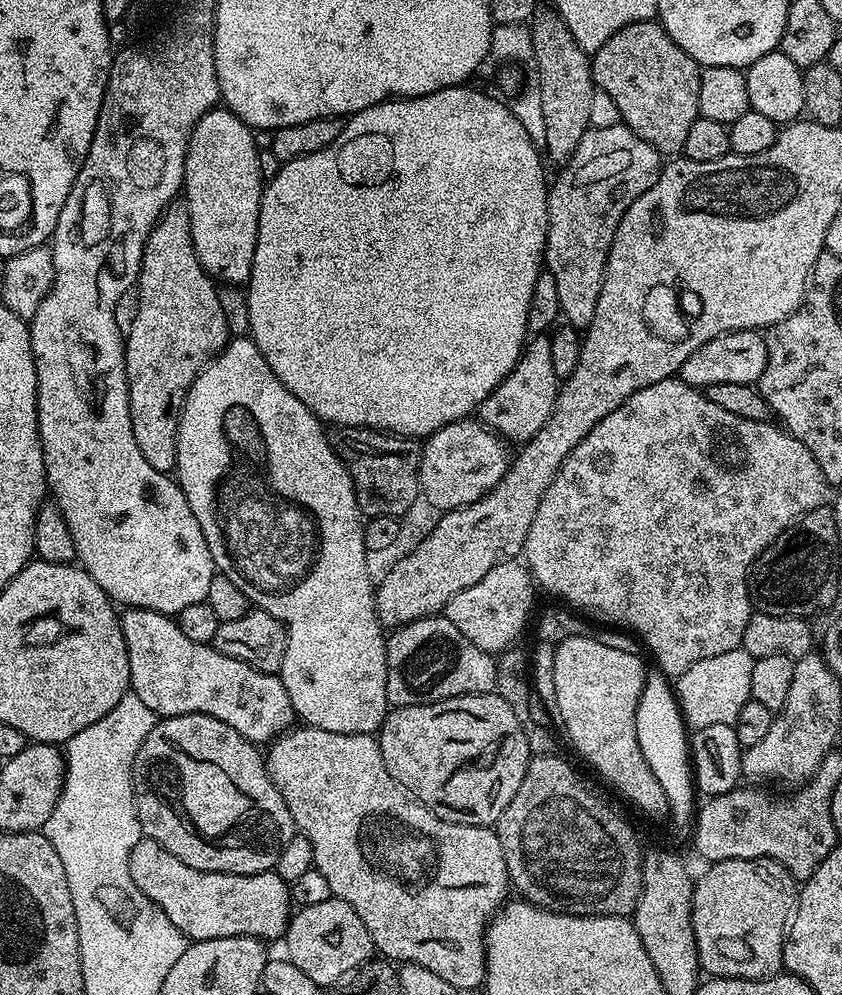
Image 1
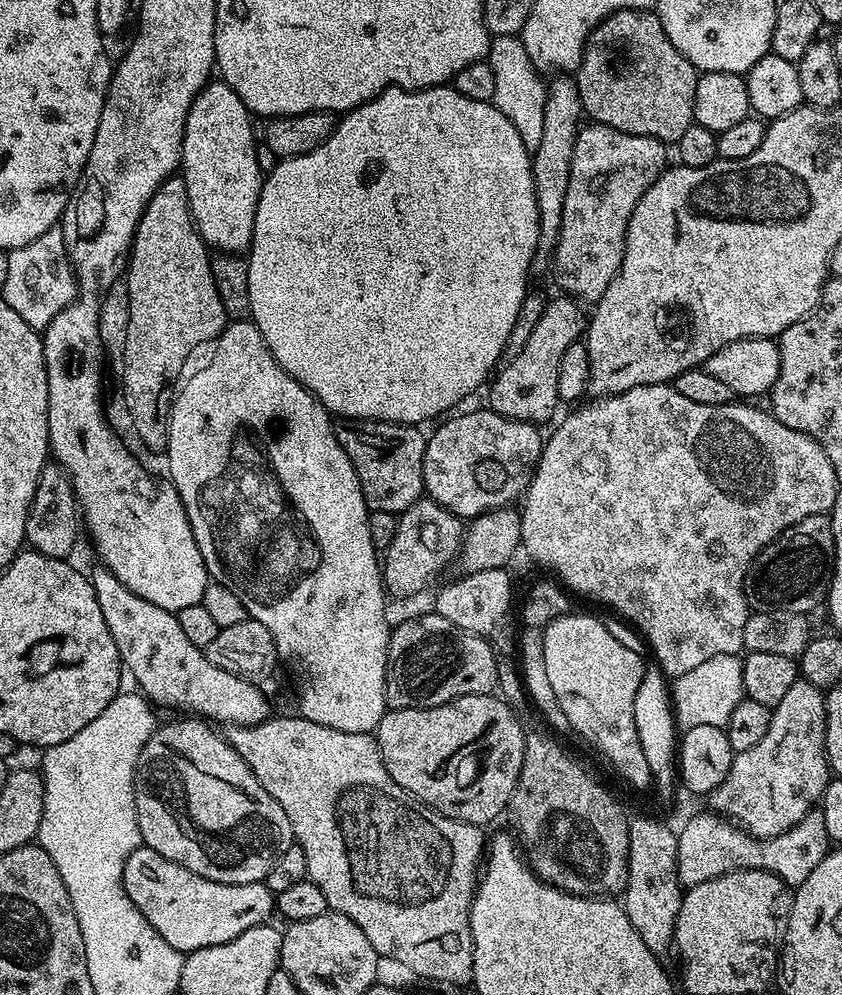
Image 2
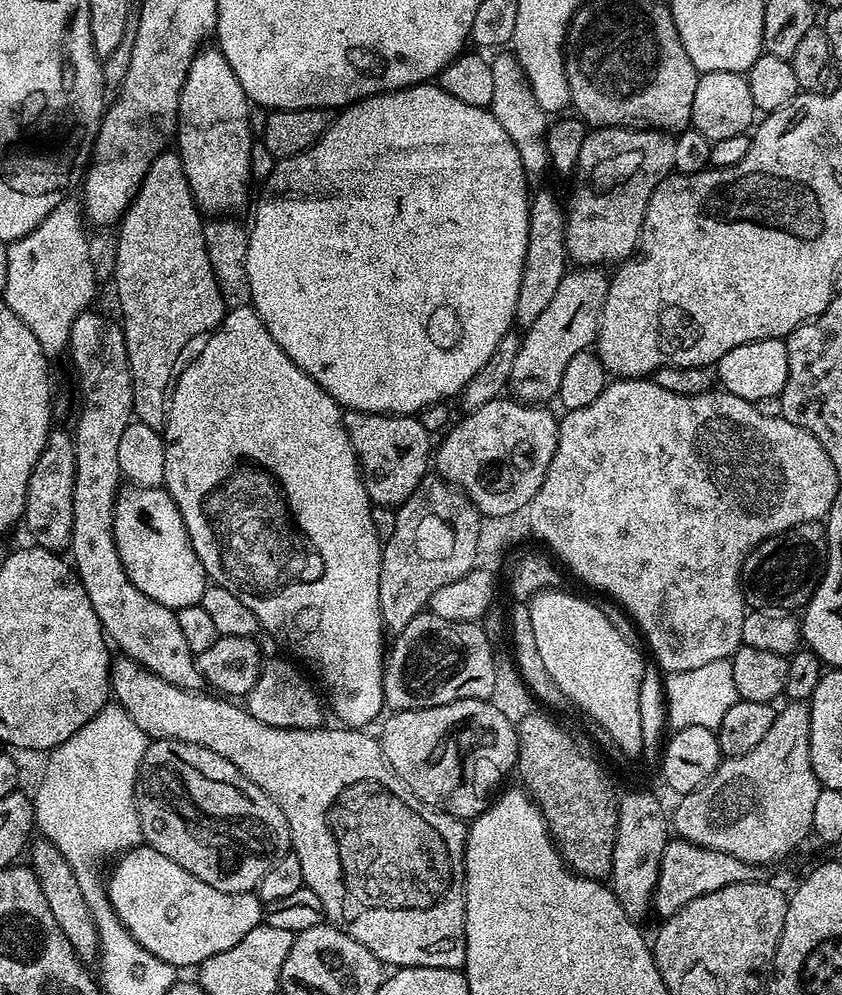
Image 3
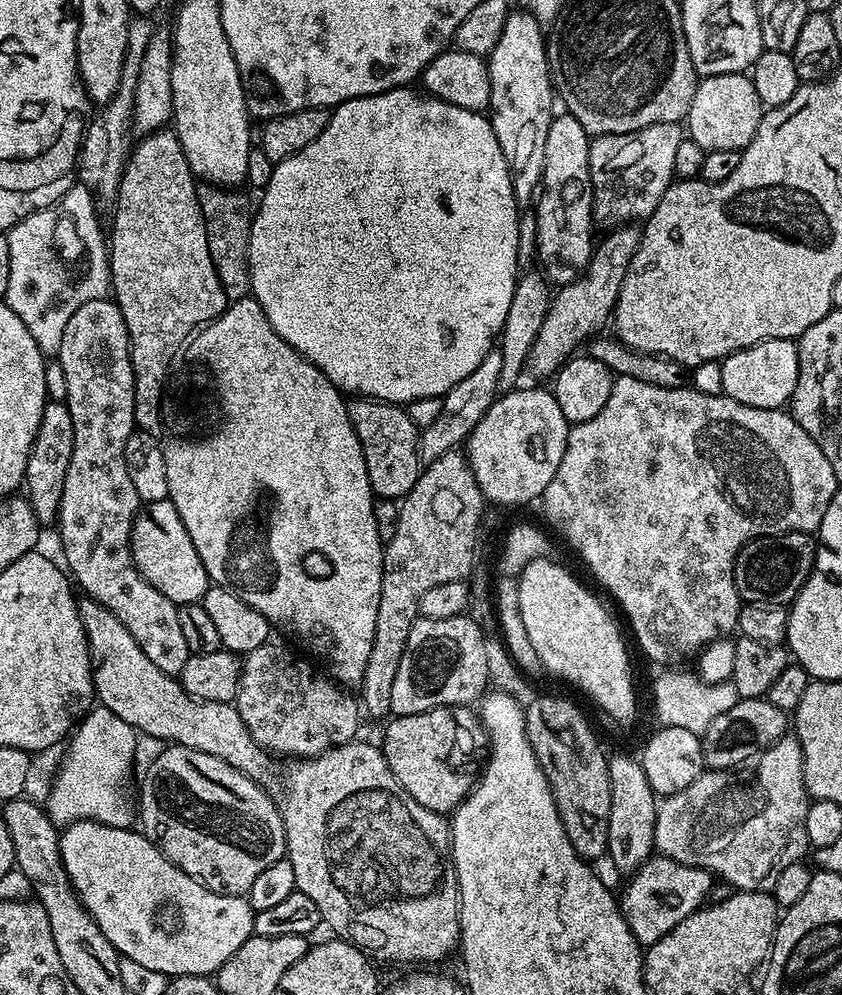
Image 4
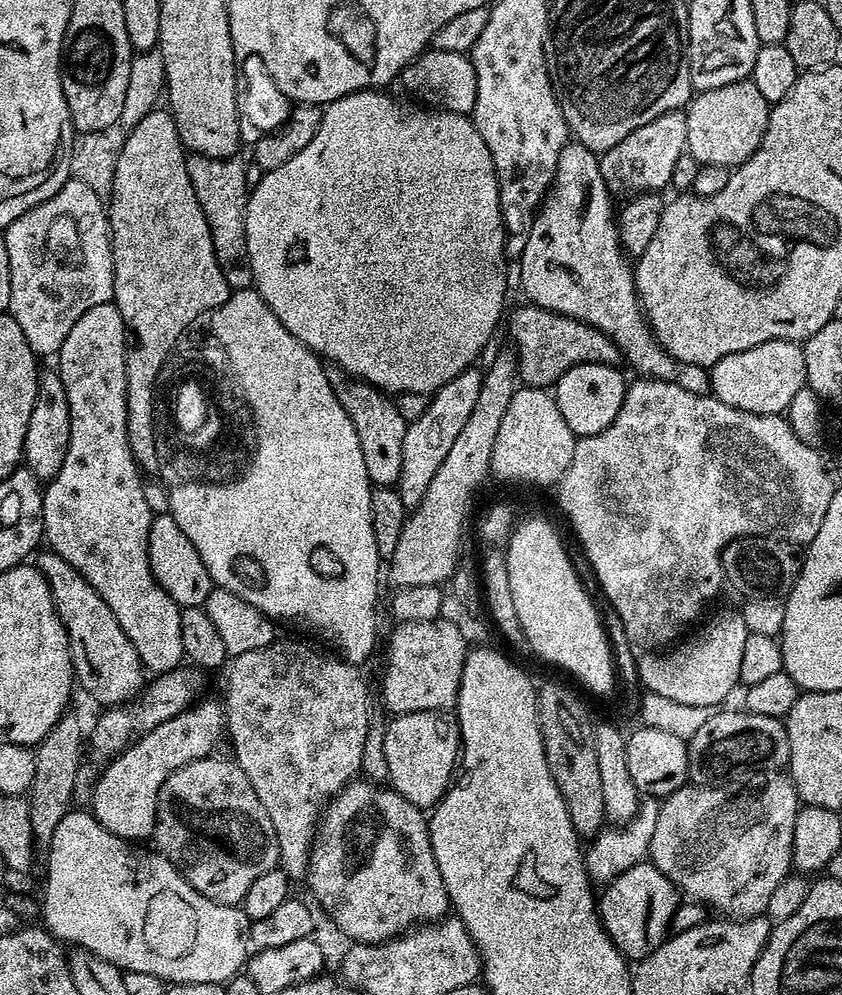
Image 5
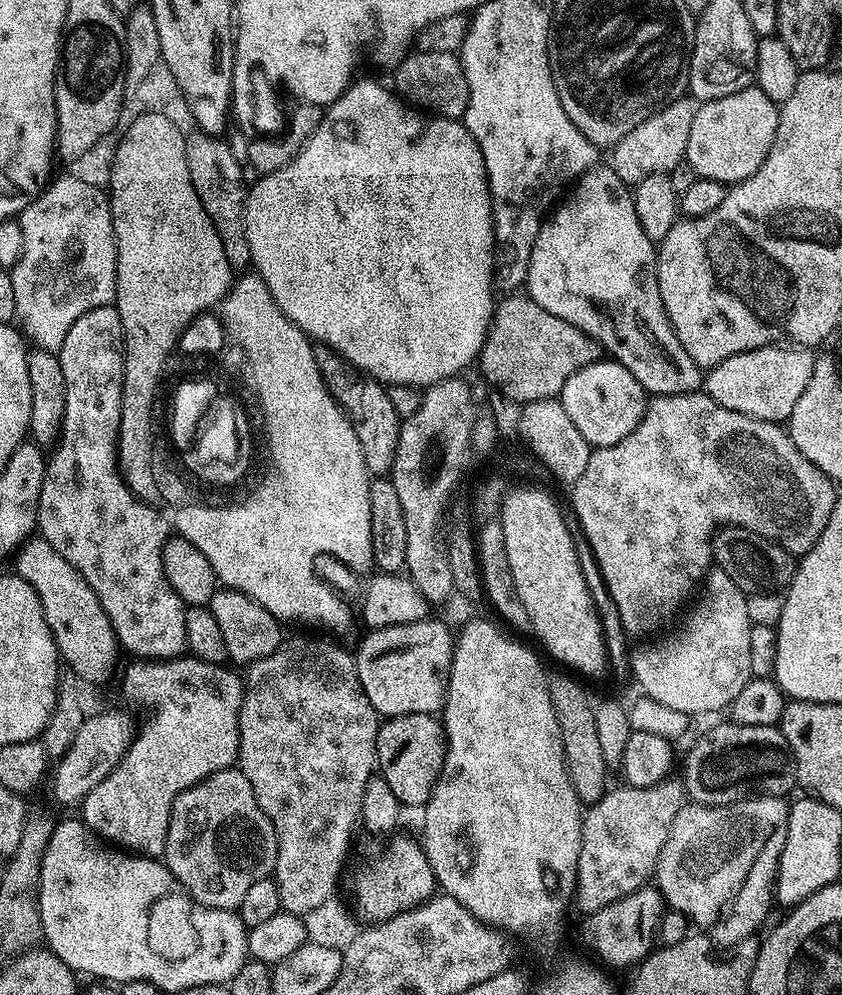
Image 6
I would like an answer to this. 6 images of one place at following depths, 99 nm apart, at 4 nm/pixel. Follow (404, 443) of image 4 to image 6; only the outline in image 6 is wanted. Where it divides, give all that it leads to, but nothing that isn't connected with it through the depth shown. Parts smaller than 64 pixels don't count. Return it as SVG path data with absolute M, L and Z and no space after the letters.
M313 343L312 353L314 362L318 366L318 374L328 387L328 393L336 399L336 403L352 423L352 429L360 443L362 458L369 473L376 478L391 473L392 463L398 450L402 421L398 410L394 410L394 402L390 402L388 388L373 376L349 364L330 346Z

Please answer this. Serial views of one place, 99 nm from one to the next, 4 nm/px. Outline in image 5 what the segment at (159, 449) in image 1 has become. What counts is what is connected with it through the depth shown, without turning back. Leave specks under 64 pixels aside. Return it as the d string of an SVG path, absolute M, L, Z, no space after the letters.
M150 111L137 125L127 129L124 145L117 155L112 194L106 204L112 238L112 300L122 314L126 333L126 434L132 459L144 470L154 469L150 458L153 376L156 376L169 345L176 339L176 333L184 336L189 331L188 327L203 312L210 314L222 306L230 291L214 254L214 242L210 238L206 214L202 214L202 206L198 206L198 194L194 194L194 186L186 170L188 156L184 143L180 141L176 119L171 111L163 111Z

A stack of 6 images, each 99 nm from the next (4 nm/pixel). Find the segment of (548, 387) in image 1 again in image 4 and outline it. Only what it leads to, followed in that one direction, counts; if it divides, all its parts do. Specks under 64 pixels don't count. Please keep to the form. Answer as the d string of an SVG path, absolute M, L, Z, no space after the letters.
M635 223L617 226L607 233L604 241L595 245L592 261L583 273L576 277L573 284L566 284L555 289L552 305L548 307L546 322L538 330L538 338L528 355L526 365L529 373L536 376L555 377L560 368L577 351L576 348L592 339L601 331L604 323L609 323L616 307L616 299L622 290L626 270L640 245L641 229Z

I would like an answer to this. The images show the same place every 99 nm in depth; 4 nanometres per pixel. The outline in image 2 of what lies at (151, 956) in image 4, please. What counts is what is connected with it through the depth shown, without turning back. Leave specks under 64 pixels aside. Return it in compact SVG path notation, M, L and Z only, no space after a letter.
M143 846L134 850L124 867L124 889L130 894L134 906L142 910L146 922L185 954L202 950L206 946L218 946L238 938L246 930L259 924L267 924L274 916L276 897L267 883L219 884L210 882L170 858L162 858L158 850Z

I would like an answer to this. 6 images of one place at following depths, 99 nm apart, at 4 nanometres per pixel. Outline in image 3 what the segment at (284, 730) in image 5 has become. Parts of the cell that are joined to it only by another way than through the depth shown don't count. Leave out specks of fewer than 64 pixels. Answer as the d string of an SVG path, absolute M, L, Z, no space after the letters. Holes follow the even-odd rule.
M288 660L263 661L258 682L249 690L246 707L250 715L258 718L258 722L266 722L266 726L275 728L318 728L325 723L326 708L322 696L312 689L312 684ZM289 660L289 661L288 661ZM320 695L320 696L319 696ZM320 700L321 704L320 705ZM324 707L324 708L323 708Z

